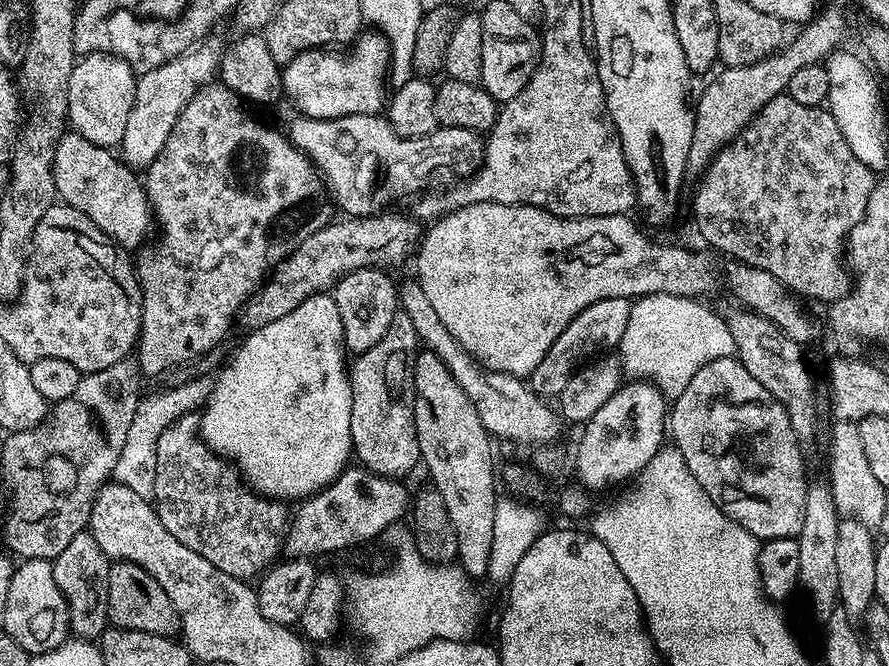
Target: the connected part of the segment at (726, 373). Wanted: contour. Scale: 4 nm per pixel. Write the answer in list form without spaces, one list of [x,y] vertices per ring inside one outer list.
[[[735,355],[723,356],[706,366],[702,366],[702,370],[698,370],[698,374],[694,374],[694,378],[690,378],[690,386],[686,386],[686,390],[682,390],[682,394],[671,401],[670,415],[667,417],[666,424],[670,429],[671,443],[682,454],[690,474],[694,474],[694,478],[698,478],[702,490],[706,490],[706,494],[710,494],[712,501],[730,519],[738,522],[738,526],[742,526],[751,536],[756,537],[761,542],[791,540],[798,536],[802,528],[803,510],[806,506],[809,487],[806,481],[804,482],[804,468],[800,465],[802,444],[796,439],[796,432],[790,426],[790,420],[784,407],[772,397],[770,390],[766,390],[766,386],[762,386],[762,382],[758,382],[758,378],[754,378],[754,374],[750,374],[750,370],[746,370],[746,366],[740,359]]]

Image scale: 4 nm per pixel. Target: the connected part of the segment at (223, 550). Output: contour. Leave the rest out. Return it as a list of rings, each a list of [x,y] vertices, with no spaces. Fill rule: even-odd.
[[[192,414],[181,416],[161,436],[154,507],[162,526],[166,526],[182,546],[190,546],[194,554],[202,554],[202,558],[218,566],[218,570],[245,582],[273,567],[275,556],[281,555],[290,523],[289,509],[284,509],[287,507],[281,501],[262,496],[255,488],[248,487],[235,464],[208,449],[198,431],[197,417]]]

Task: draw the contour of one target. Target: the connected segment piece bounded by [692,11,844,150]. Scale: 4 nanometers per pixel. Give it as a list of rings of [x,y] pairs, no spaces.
[[[823,12],[811,22],[805,23],[797,31],[801,32],[793,40],[791,37],[779,49],[778,54],[769,54],[763,60],[755,60],[753,64],[746,66],[721,67],[721,72],[717,71],[711,77],[713,80],[705,86],[700,101],[695,101],[694,104],[696,125],[692,138],[695,145],[704,144],[708,148],[718,150],[730,144],[747,128],[761,108],[787,89],[795,71],[807,64],[821,63],[841,47],[840,39],[844,36],[843,18],[836,12]]]

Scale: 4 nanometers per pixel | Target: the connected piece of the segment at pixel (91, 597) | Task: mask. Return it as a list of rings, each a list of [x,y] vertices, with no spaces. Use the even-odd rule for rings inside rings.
[[[91,531],[79,532],[58,554],[50,564],[52,581],[62,590],[68,603],[68,626],[71,635],[78,640],[91,642],[99,641],[104,635],[105,628],[109,627],[108,618],[108,579],[110,578],[110,561],[107,554],[98,546]]]

